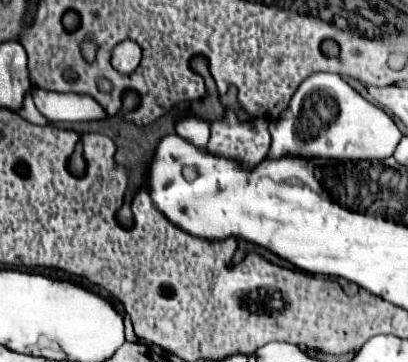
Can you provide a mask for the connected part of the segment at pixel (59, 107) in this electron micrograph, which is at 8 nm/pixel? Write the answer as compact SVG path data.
M35 88L33 98L37 110L49 122L93 122L107 118L107 112L101 110L97 100L85 94L61 94Z

